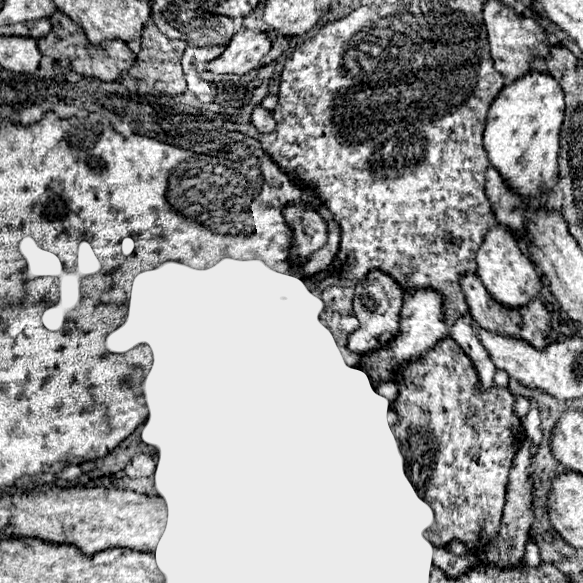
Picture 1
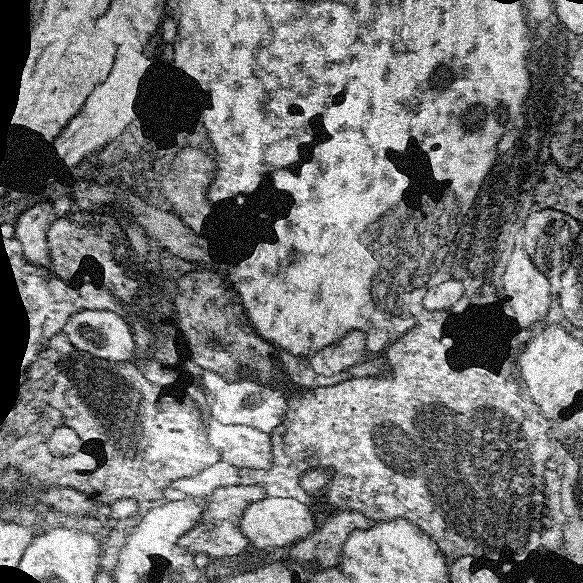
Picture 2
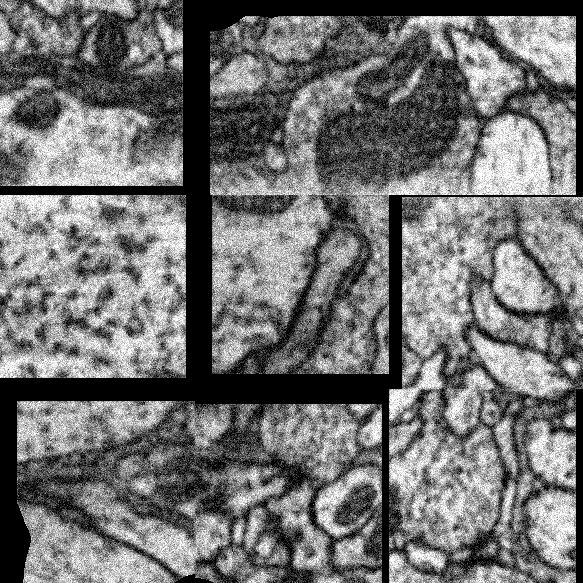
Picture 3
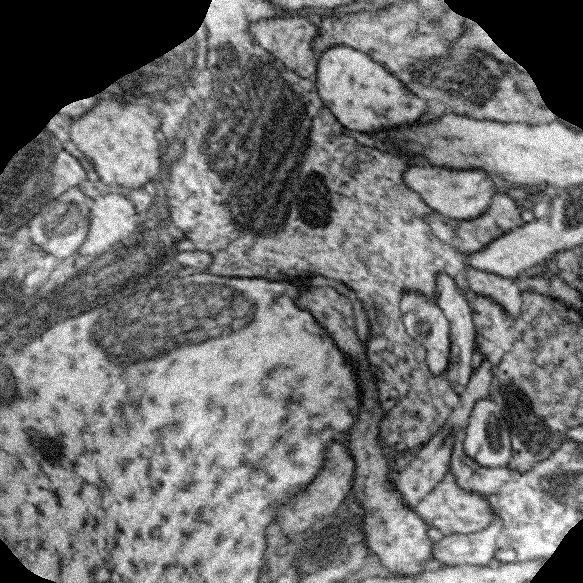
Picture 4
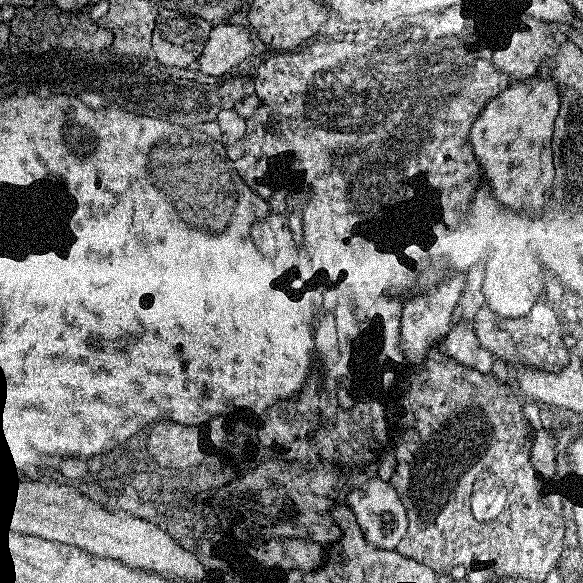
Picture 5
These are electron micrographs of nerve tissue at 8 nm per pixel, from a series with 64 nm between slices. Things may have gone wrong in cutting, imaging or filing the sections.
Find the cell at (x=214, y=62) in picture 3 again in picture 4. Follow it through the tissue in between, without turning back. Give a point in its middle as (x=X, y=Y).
(x=62, y=226)

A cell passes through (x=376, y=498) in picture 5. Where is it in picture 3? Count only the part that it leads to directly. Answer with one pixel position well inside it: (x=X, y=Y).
(x=341, y=509)

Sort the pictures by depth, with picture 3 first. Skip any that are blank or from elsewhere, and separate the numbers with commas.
3, 4, 1, 2, 5

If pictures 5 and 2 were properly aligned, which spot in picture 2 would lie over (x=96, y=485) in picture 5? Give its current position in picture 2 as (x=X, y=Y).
(x=151, y=48)

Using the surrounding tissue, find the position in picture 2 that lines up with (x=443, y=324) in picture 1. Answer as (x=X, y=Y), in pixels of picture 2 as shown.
(x=227, y=457)

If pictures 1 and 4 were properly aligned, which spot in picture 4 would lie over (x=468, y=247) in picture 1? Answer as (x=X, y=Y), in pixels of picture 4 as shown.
(x=417, y=201)

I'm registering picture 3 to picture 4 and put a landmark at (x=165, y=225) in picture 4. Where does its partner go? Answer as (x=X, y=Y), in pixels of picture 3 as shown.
(x=278, y=103)

